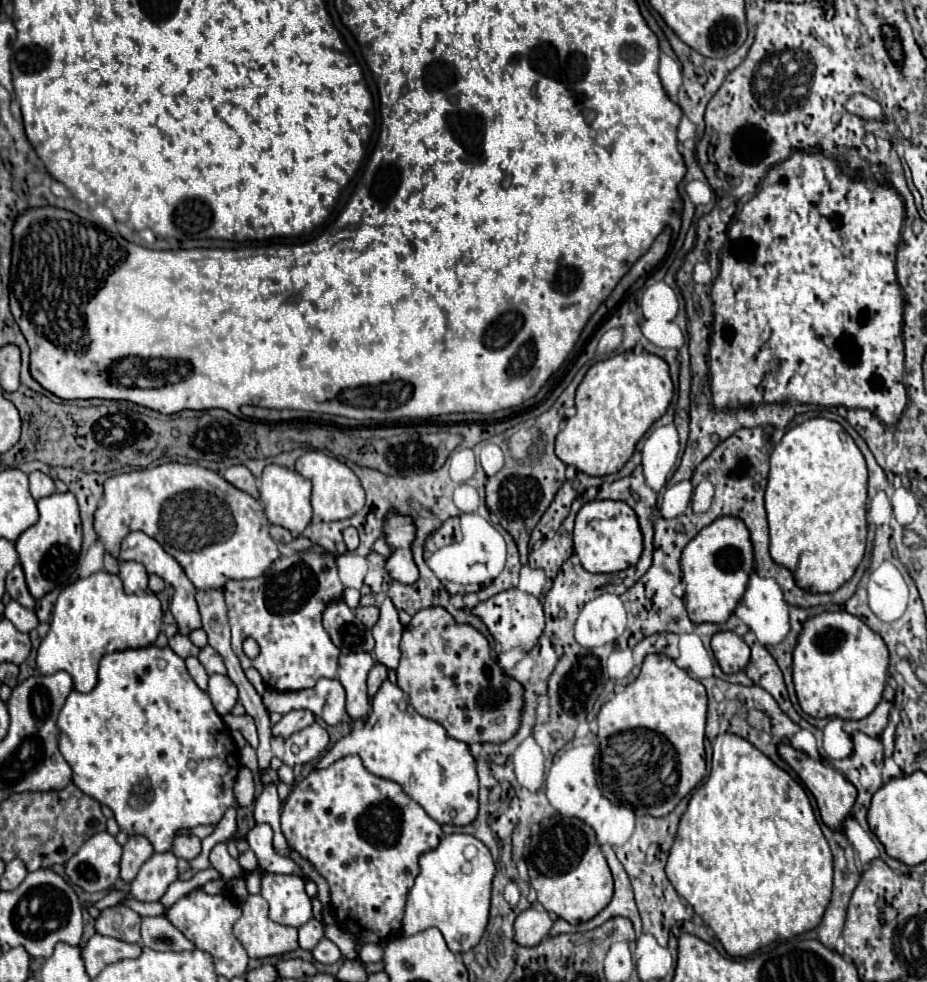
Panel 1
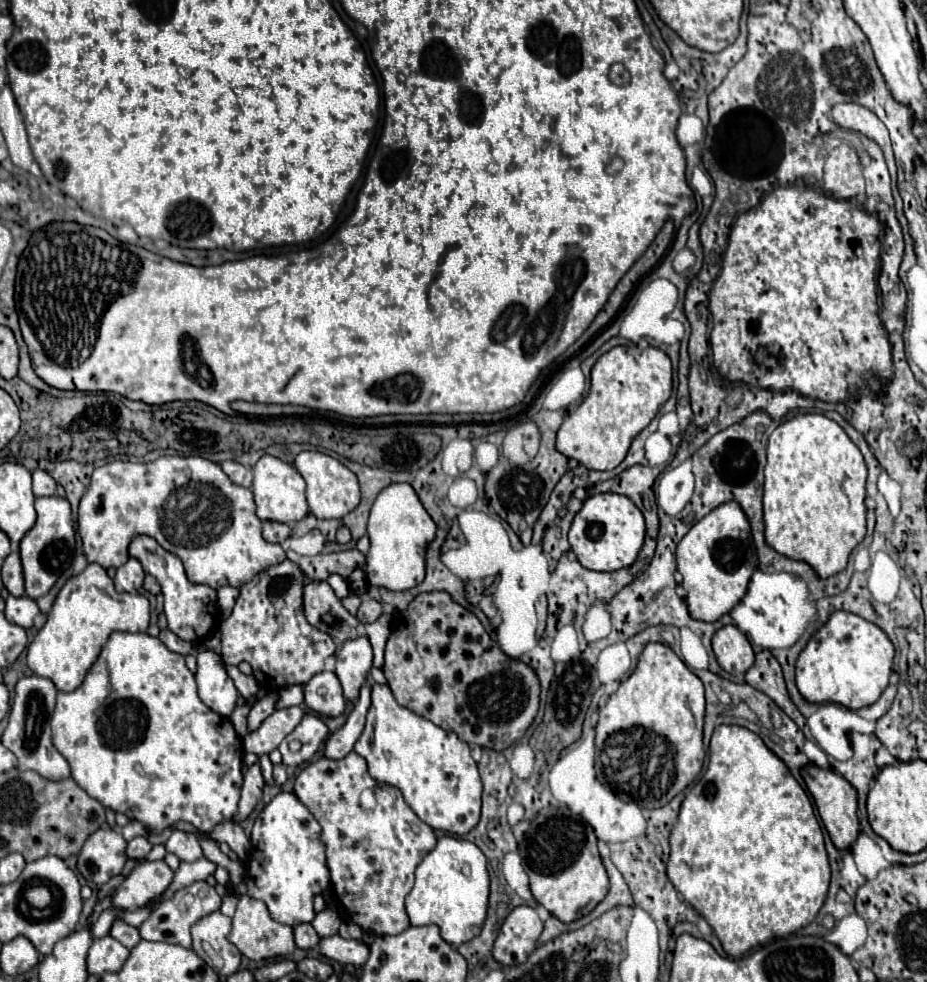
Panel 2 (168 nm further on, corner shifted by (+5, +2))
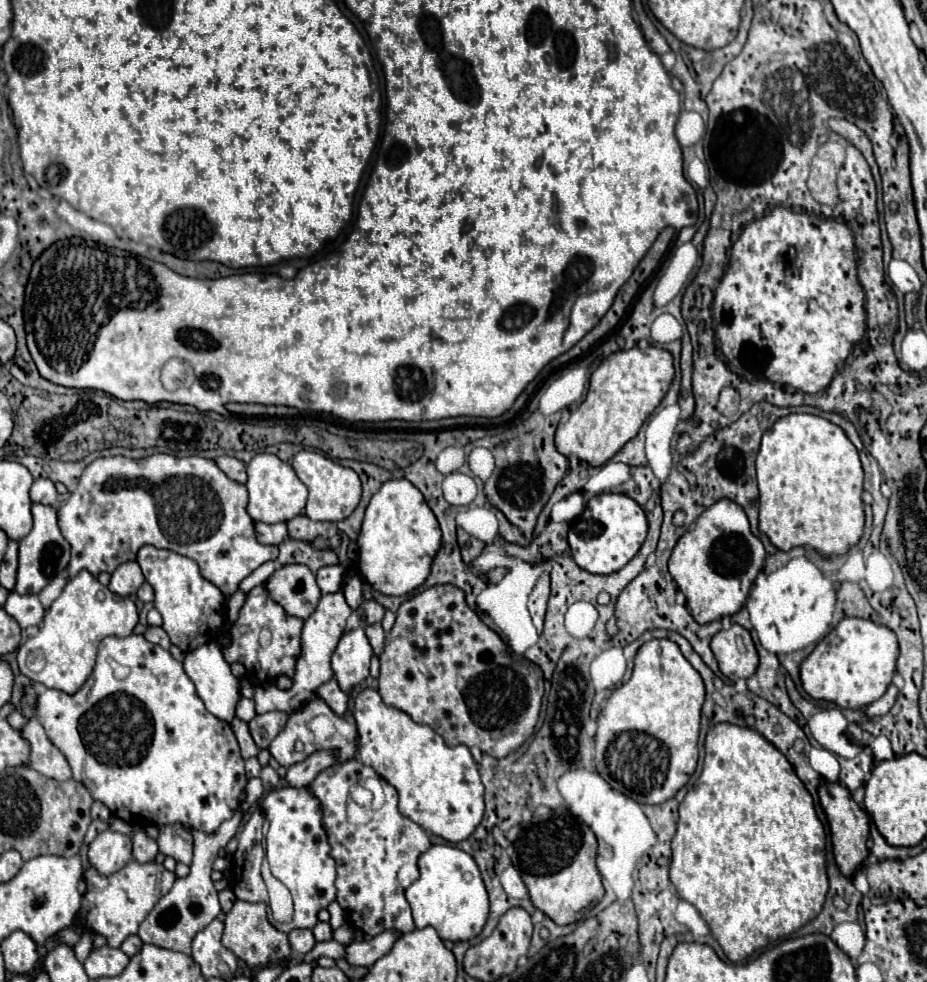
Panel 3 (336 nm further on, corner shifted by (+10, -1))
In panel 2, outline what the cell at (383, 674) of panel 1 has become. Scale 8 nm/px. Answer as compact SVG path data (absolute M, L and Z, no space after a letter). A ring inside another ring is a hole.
M363 685L361 691L359 691L359 699L357 699L351 715L347 717L347 723L341 729L337 729L327 739L325 757L337 761L337 759L341 759L341 757L345 757L347 753L353 751L353 745L355 745L355 741L359 739L359 735L363 731L365 715L367 715L369 705L371 705L371 689L369 689L369 685Z

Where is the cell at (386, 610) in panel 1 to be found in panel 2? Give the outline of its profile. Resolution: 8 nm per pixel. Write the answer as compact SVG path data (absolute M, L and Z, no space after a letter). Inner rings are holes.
M381 615L377 621L365 625L367 629L367 637L373 645L373 653L375 653L375 659L373 659L373 665L375 667L383 667L383 653L385 653L385 643L391 635L391 615Z

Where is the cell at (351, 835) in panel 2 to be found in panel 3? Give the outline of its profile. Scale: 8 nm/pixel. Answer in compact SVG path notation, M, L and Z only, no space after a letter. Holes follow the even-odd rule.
M350 758L342 764L334 764L332 768L322 770L310 782L308 790L320 800L324 814L322 826L332 846L330 856L334 858L338 872L336 900L346 910L350 924L368 936L378 936L386 930L404 934L414 930L414 920L404 898L404 890L418 878L416 860L430 848L430 840L416 822L400 814L398 794L388 784L384 784L386 802L374 812L368 824L356 826L346 820L346 798L352 796L354 790L358 790L358 784L370 776L376 776L370 766L362 764L358 758Z

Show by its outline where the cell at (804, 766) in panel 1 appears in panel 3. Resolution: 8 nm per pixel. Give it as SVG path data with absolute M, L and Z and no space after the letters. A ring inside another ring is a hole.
M822 782L818 786L818 798L820 806L826 814L826 822L830 828L830 840L832 840L832 852L836 858L836 864L844 876L852 876L854 870L864 862L864 856L868 856L866 840L868 840L868 816L858 808L858 804L852 800L850 792L838 784L838 782Z

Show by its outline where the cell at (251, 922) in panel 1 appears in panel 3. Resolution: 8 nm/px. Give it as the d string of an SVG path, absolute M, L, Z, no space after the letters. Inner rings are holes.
M236 900L234 908L226 914L224 920L226 928L224 928L224 936L222 936L222 944L232 950L238 958L242 958L248 966L268 966L268 964L276 964L280 960L286 960L290 956L290 944L288 944L288 936L286 932L276 930L268 918L266 918L266 904L264 902L244 902L244 900Z

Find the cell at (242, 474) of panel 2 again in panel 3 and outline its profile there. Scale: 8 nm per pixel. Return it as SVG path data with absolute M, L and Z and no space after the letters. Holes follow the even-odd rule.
M220 456L220 458L216 458L216 464L230 480L234 480L238 484L246 484L246 464L244 462L240 462L232 456Z

